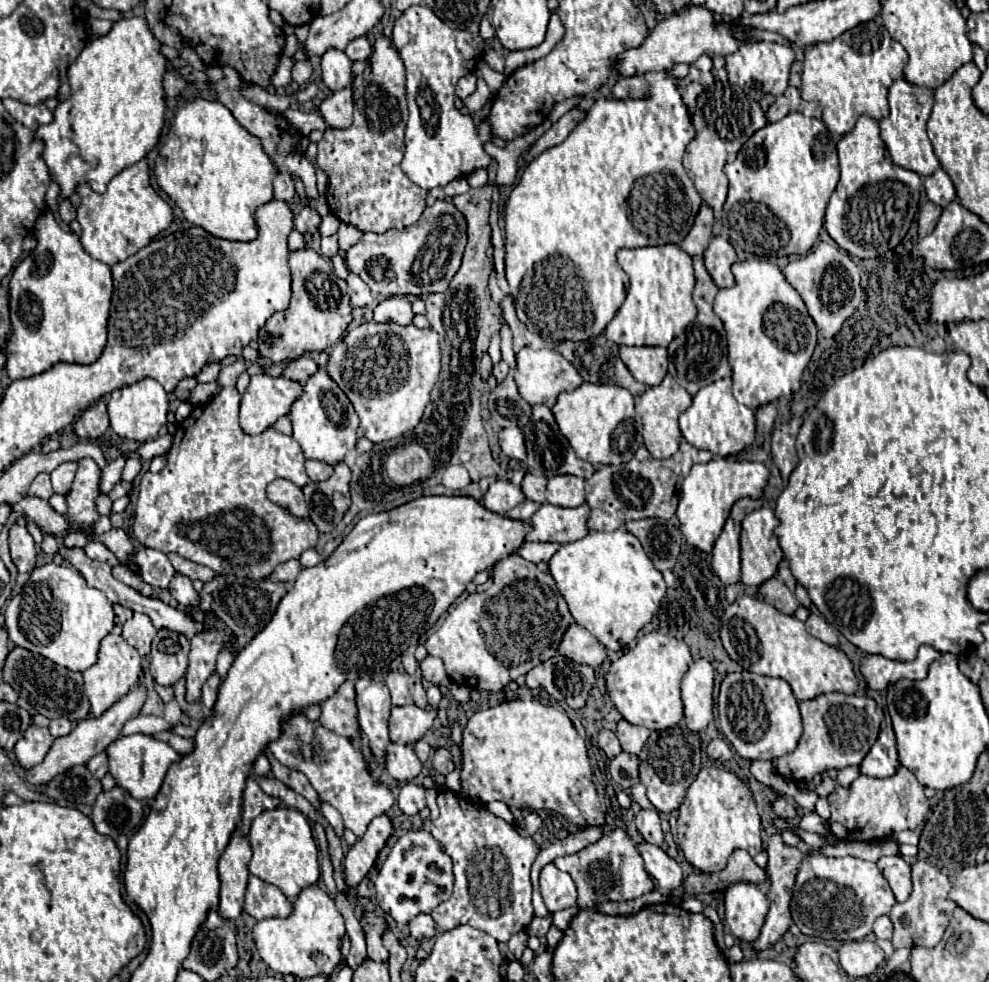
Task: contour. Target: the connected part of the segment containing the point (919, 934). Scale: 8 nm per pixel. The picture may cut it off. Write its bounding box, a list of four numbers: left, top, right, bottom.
[890,860,956,948]

